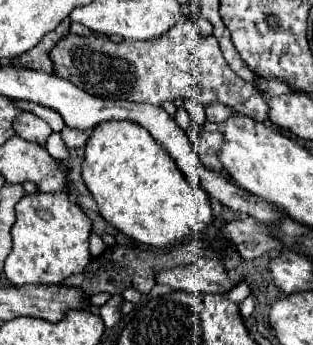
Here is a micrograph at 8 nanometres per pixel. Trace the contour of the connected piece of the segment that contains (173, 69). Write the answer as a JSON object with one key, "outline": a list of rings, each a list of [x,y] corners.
{"outline":[[[181,16],[167,34],[153,40],[123,40],[113,44],[97,36],[67,34],[47,54],[53,62],[53,72],[59,78],[67,78],[93,96],[111,100],[127,98],[131,102],[147,102],[153,106],[159,106],[165,100],[193,98],[201,106],[221,102],[253,120],[267,120],[267,102],[261,92],[229,68],[215,36],[205,38],[197,24],[187,16]]]}

